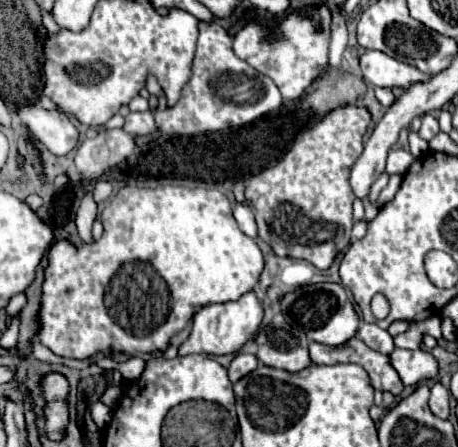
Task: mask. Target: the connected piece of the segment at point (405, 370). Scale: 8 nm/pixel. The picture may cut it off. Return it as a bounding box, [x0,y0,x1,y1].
[389,348,437,384]

